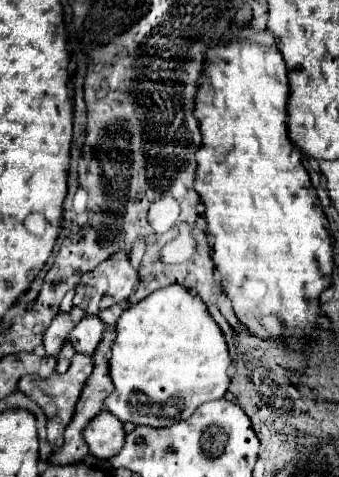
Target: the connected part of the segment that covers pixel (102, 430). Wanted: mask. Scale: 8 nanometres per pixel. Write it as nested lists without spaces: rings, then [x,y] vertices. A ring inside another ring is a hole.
[[[102,410],[102,414],[98,414],[98,418],[92,418],[92,422],[84,428],[82,436],[86,438],[92,456],[108,460],[118,454],[118,450],[122,450],[126,434],[122,422],[118,422],[118,418],[114,418],[108,410]]]

